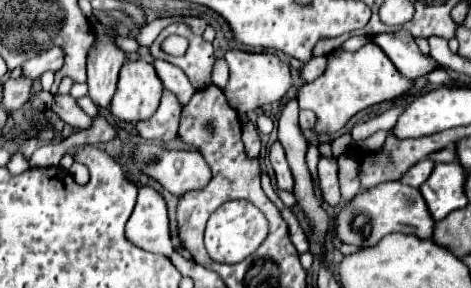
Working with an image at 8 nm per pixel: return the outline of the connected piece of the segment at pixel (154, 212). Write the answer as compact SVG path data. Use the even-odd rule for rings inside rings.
M142 187L138 191L138 203L126 223L126 239L150 253L168 257L174 253L168 231L166 203L152 187Z

